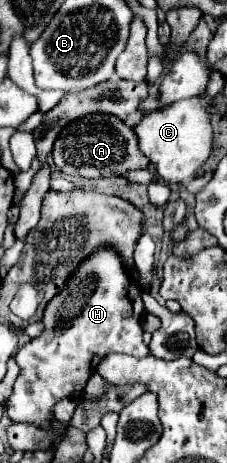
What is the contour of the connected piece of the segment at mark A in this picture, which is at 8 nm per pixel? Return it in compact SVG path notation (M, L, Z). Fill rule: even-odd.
M88 114L66 124L54 142L52 160L62 172L82 178L118 176L126 170L148 166L148 158L140 152L134 130L112 114Z

